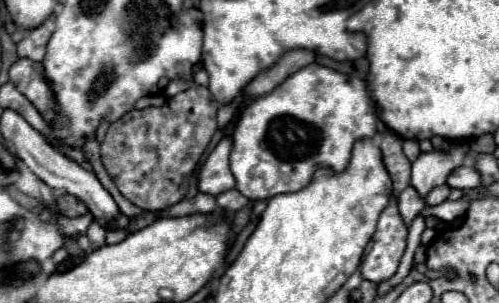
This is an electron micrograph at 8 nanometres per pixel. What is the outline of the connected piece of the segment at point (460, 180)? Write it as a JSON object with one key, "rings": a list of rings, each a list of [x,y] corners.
{"rings":[[[460,165],[460,167],[456,167],[448,175],[448,181],[446,183],[450,187],[458,187],[458,189],[466,191],[466,189],[478,187],[482,183],[482,177],[480,177],[480,173],[478,173],[478,169],[474,165],[468,165],[468,167],[466,165]]]}

